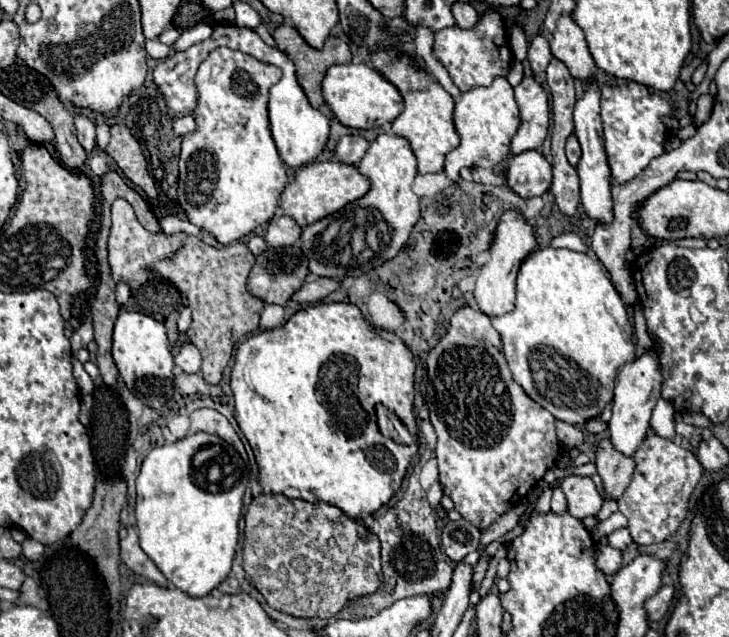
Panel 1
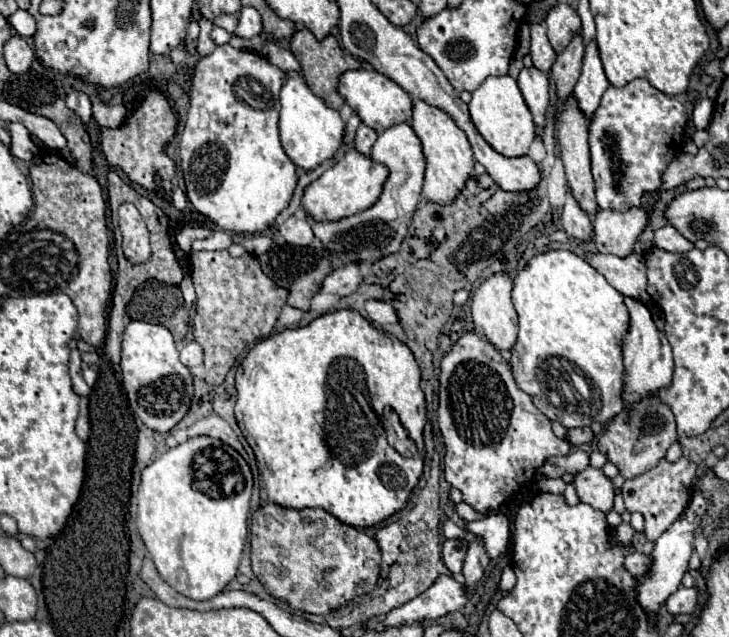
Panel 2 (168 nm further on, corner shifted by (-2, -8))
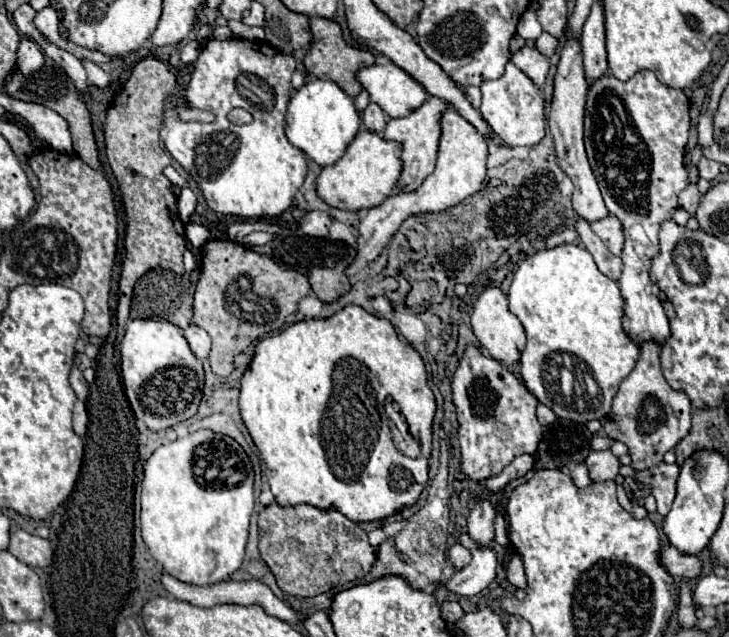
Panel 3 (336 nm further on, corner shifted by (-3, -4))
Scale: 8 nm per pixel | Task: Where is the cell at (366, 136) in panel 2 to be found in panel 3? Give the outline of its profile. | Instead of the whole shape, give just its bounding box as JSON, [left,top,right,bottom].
[363,102,385,132]

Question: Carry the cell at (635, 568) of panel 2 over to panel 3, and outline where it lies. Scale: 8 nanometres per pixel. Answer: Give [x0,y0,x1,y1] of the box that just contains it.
[661,542,703,580]

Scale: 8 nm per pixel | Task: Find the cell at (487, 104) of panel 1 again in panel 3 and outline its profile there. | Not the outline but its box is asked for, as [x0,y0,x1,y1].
[481,62,545,146]

